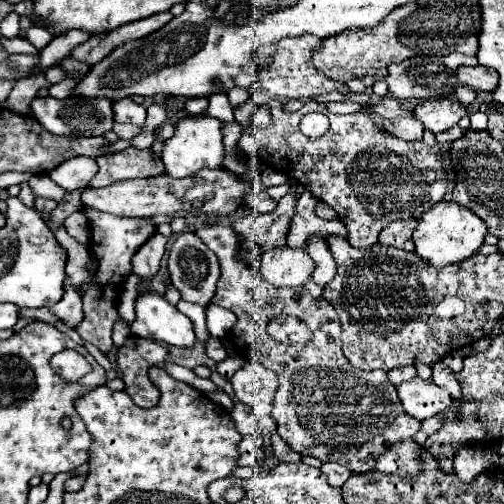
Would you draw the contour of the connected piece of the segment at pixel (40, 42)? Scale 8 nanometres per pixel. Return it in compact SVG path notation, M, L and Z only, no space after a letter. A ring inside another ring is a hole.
M33 25L28 30L26 38L38 50L42 50L53 39L53 35L46 28Z

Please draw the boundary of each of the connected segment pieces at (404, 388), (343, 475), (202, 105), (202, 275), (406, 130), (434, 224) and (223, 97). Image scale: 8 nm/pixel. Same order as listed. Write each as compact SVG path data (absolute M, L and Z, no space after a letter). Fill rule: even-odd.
M420 377L402 383L398 387L398 395L404 405L404 411L408 411L408 415L416 419L428 419L444 411L452 403L452 397L446 389L434 385L432 381L424 381Z
M332 461L322 463L322 465L320 465L320 471L328 477L328 483L330 483L332 487L342 487L344 481L352 475L352 471L350 471L348 467L344 467L344 465L340 465L340 463L332 463Z
M201 97L201 98L191 98L188 99L184 109L188 111L191 115L197 115L206 110L208 107L208 98Z
M182 233L174 241L170 249L168 271L172 275L172 285L180 291L184 301L190 301L202 307L206 307L212 301L214 291L216 291L216 281L220 277L220 265L218 265L216 255L200 239L196 239L194 233Z
M396 117L396 119L382 121L382 129L404 141L422 139L422 133L424 133L424 125L416 117Z
M440 201L432 211L426 211L418 219L418 227L414 231L416 253L434 267L446 267L450 263L460 263L474 255L478 247L484 243L488 229L486 223L466 207L460 207L454 201Z
M212 93L210 95L210 107L208 107L206 115L218 117L220 121L234 123L234 111L232 111L232 107L228 103L228 95L226 93Z

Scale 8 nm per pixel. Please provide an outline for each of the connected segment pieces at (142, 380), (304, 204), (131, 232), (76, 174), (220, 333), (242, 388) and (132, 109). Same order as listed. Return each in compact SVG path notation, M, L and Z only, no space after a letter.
M130 335L124 345L118 349L116 363L122 371L124 391L134 399L136 405L150 409L158 405L160 393L154 393L154 385L148 377L148 369L152 365L166 361L166 347L152 341Z
M304 191L298 201L296 201L296 215L292 219L292 227L288 233L288 247L306 247L308 241L312 237L330 237L330 235L340 235L340 237L348 237L348 231L344 227L344 223L340 223L340 219L332 219L332 221L324 221L316 215L316 195L312 195L312 191Z
M86 207L84 213L86 213L90 225L92 225L90 249L98 259L98 267L96 267L96 273L84 285L84 295L82 295L84 321L78 325L76 331L84 341L96 345L102 353L108 353L114 345L112 343L112 325L118 317L116 297L120 293L120 287L122 287L124 279L132 271L132 263L130 263L132 255L156 233L156 225L148 217L142 217L142 219L138 219L138 217L116 217L116 215L96 211L92 207Z
M76 157L76 159L64 161L48 175L64 191L74 191L74 189L86 187L96 173L98 173L98 165L92 157Z
M210 303L206 307L206 323L208 323L208 331L212 337L226 337L234 323L236 323L236 315L224 307L218 307L214 303Z
M248 359L242 369L234 373L230 379L236 397L250 405L252 413L258 419L258 426L267 437L277 430L274 420L270 417L274 393L278 389L278 375L272 369L262 367L260 363Z
M120 99L114 103L114 119L116 119L116 123L142 125L146 119L146 109L144 109L144 105L134 103L132 99Z

